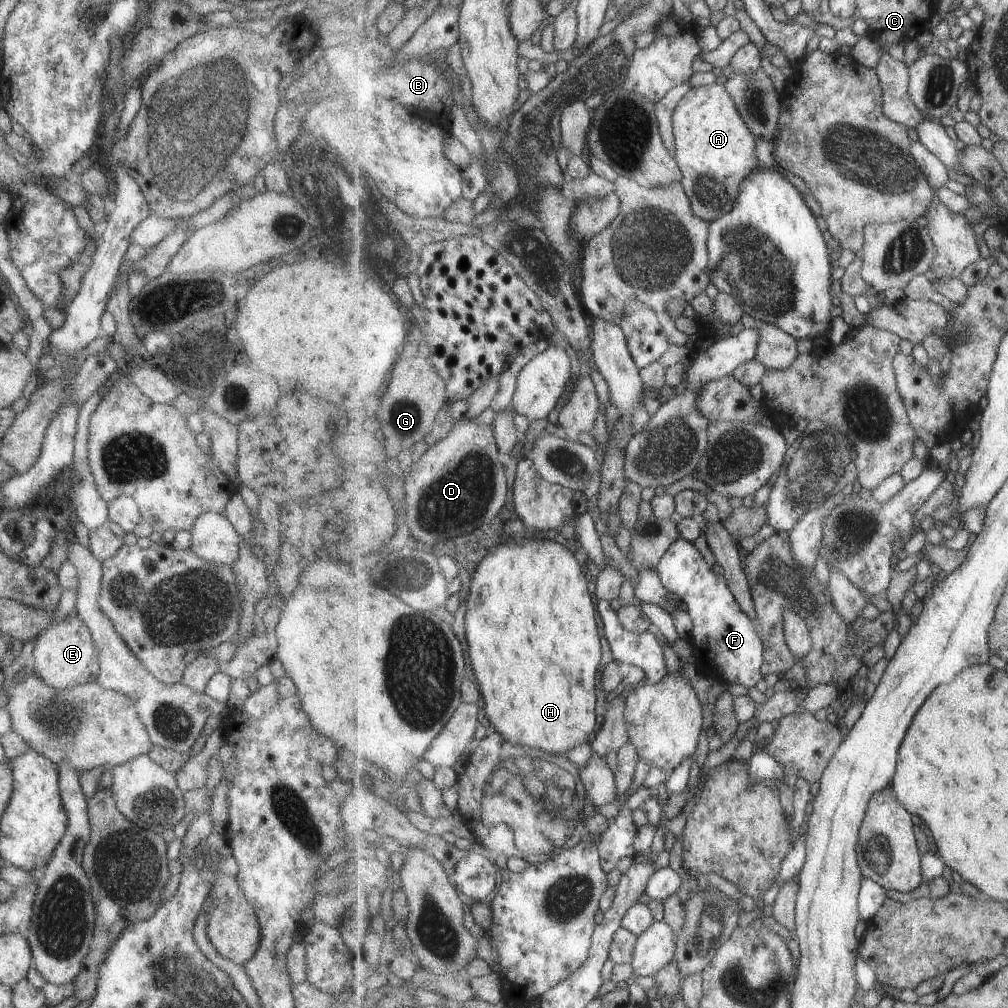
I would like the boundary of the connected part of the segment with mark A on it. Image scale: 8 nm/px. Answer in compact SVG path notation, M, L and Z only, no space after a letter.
M712 83L700 87L686 88L686 98L678 104L674 114L675 135L677 138L678 162L684 171L684 186L693 202L694 212L712 223L730 214L740 198L742 184L746 178L762 165L758 158L757 138L750 125L742 118L734 95L730 94L724 83Z

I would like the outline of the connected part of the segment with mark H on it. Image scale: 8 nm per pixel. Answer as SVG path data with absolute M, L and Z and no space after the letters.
M512 536L514 542L496 546L488 558L484 560L484 566L480 566L480 570L476 572L474 578L474 588L472 588L472 596L470 596L470 612L468 612L468 638L470 638L470 656L476 668L476 674L480 678L480 682L484 684L484 694L488 698L488 712L492 714L494 724L498 726L497 732L504 734L508 742L522 746L532 746L532 748L540 748L546 750L550 754L566 754L568 750L576 748L582 742L589 742L590 738L595 736L594 730L598 726L598 700L600 700L600 668L602 668L602 658L604 658L604 646L602 646L602 636L600 636L600 624L598 624L598 611L594 598L590 594L588 588L588 578L586 578L586 570L582 568L582 564L578 561L575 554L568 547L561 544L557 540L520 537L522 542L516 542L516 536Z

